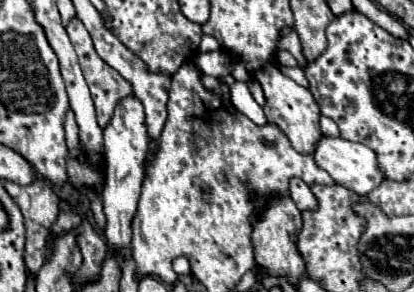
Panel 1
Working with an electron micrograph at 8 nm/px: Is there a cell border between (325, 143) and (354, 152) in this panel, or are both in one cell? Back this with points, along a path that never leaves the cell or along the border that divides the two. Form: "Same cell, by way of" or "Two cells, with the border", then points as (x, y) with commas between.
Same cell, by way of (337, 145)

